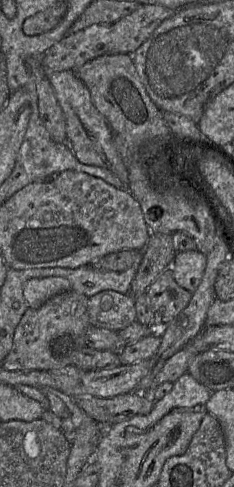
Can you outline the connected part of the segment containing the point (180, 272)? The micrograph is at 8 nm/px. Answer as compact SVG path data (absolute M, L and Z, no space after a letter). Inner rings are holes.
M198 250L177 252L171 271L177 284L194 293L198 288L206 268L206 255Z

